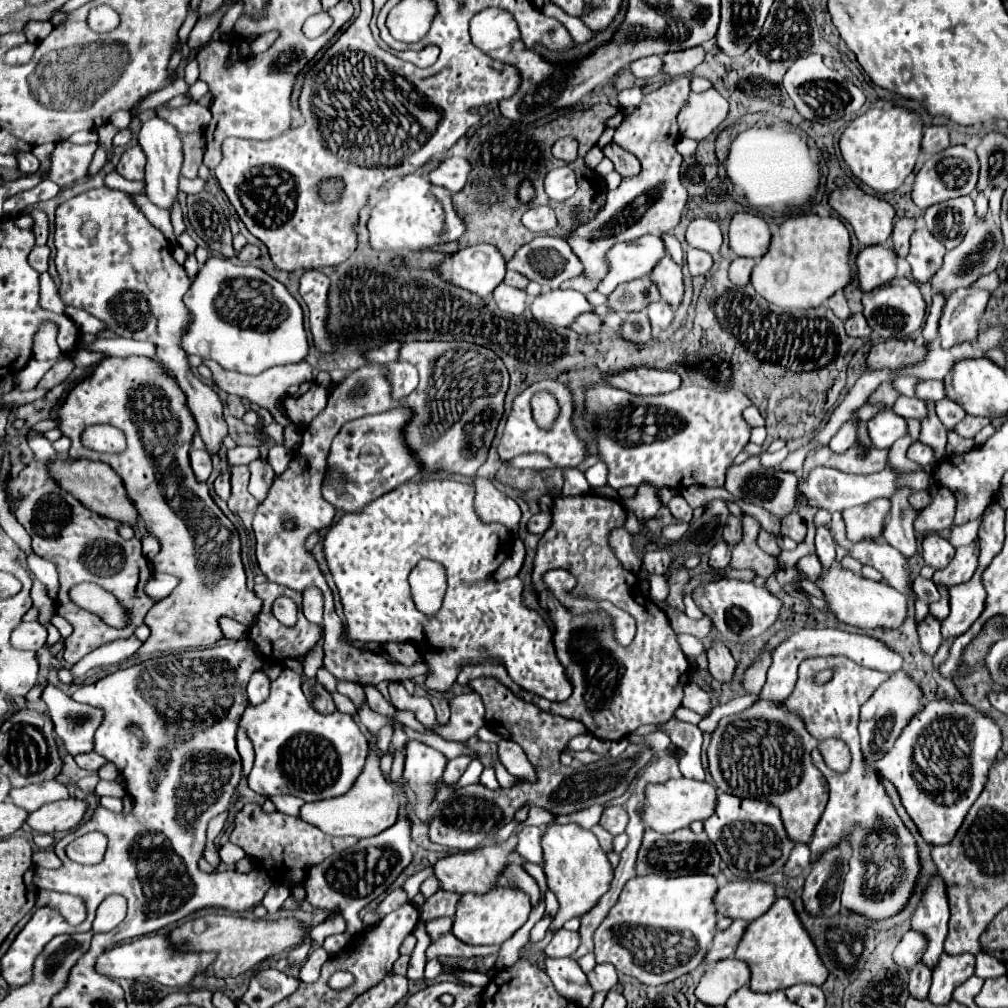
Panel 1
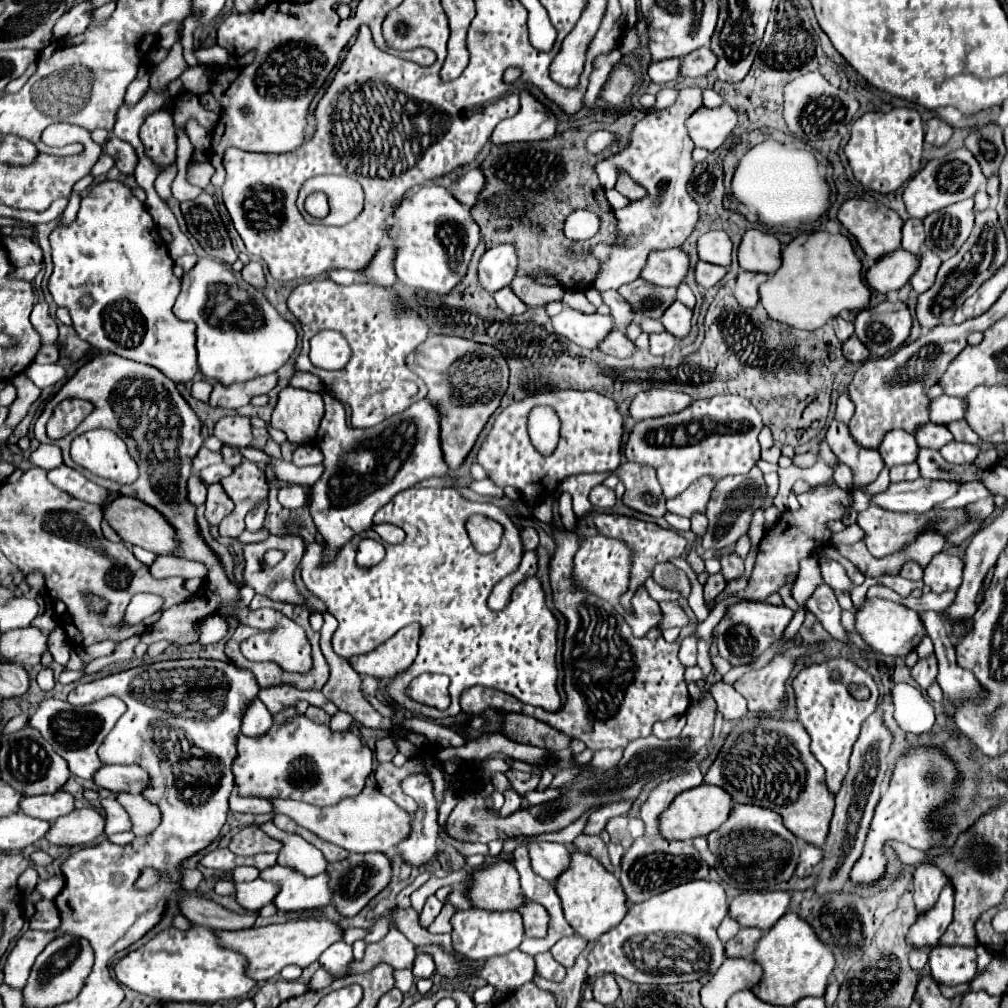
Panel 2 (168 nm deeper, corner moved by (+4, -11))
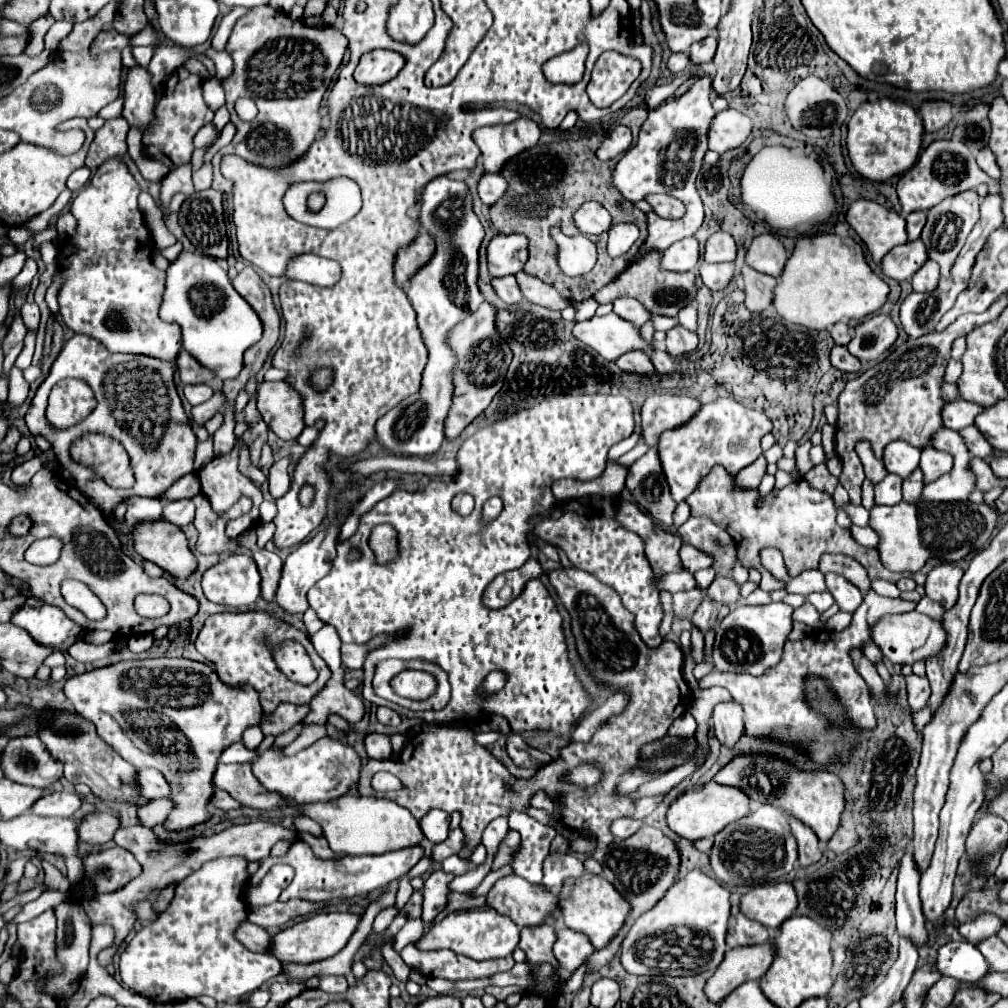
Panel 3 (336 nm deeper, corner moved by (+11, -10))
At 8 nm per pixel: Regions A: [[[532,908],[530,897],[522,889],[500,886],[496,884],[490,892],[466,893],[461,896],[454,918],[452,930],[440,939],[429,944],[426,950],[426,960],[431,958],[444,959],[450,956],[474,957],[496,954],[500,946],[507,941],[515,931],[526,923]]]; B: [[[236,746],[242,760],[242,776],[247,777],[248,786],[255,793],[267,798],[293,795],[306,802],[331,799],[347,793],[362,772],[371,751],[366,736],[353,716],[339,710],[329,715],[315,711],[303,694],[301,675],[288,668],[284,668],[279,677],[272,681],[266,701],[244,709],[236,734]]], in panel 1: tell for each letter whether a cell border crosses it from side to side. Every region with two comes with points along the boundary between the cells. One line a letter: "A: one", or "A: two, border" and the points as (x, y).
A: two, border (450, 931), (455, 937), (466, 944), (499, 946)
B: two, border (239, 726), (246, 732), (254, 751), (254, 760), (248, 776)

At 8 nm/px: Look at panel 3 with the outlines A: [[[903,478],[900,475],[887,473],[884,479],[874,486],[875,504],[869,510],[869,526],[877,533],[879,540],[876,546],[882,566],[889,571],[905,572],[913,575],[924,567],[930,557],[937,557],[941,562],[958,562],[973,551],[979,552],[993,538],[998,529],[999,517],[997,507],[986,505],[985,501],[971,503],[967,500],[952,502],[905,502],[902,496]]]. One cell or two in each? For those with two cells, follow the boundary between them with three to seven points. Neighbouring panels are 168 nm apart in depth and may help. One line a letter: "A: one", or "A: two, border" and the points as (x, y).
A: two, border (903, 500), (890, 505), (875, 504)

